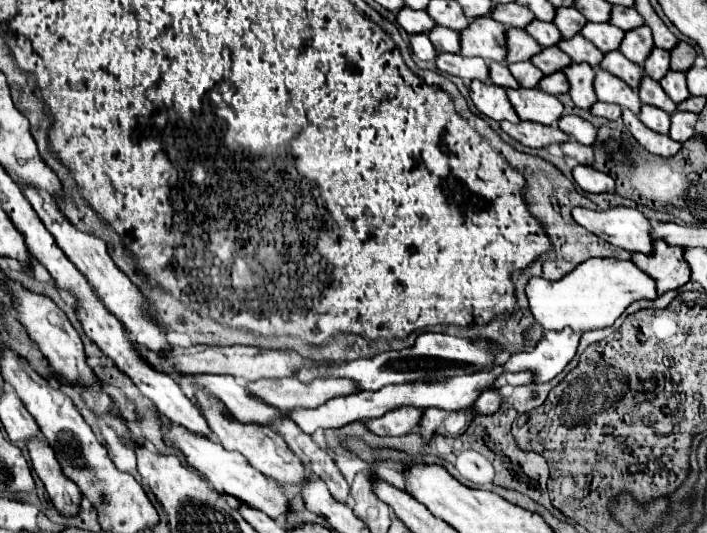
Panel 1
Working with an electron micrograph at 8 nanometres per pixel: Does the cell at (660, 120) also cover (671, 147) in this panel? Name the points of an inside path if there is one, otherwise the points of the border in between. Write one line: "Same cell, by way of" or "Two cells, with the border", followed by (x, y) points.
Two cells, with the border (638, 115), (639, 119), (647, 127), (649, 127), (649, 129), (652, 129), (657, 133), (669, 134)

